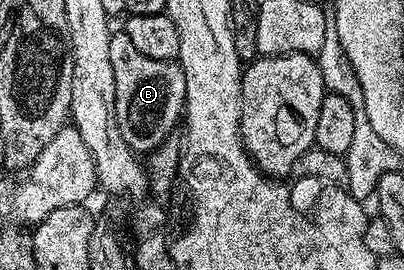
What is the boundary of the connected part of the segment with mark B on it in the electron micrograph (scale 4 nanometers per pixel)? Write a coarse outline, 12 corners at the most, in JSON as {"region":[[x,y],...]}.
{"region":[[110,38],[114,116],[134,154],[173,136],[185,110],[177,60]]}

